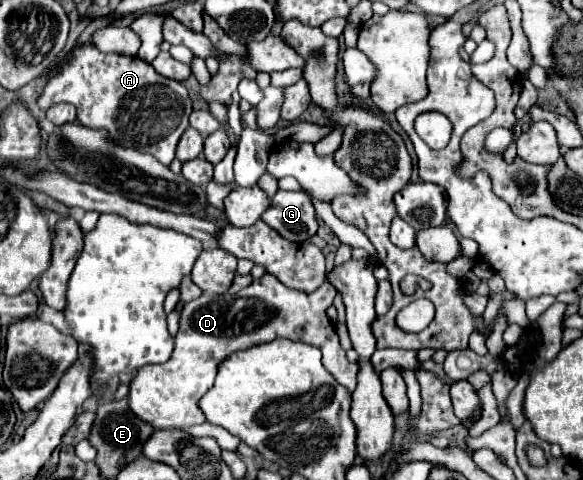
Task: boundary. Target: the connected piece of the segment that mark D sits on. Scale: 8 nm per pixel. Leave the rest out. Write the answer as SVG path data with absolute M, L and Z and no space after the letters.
M265 273L263 277L253 279L253 283L249 287L245 287L243 291L239 291L235 295L231 295L231 293L205 295L203 293L201 297L185 303L183 311L181 311L179 331L175 335L175 349L173 349L171 359L167 363L145 365L137 371L137 375L129 383L129 409L141 421L153 425L155 429L185 429L191 425L199 425L205 421L205 417L201 415L201 409L197 407L197 403L209 391L209 387L213 387L213 381L217 375L217 363L221 363L221 359L225 359L233 351L247 349L257 343L267 343L277 337L287 337L293 341L303 341L303 343L319 347L323 351L323 365L327 367L327 371L337 379L337 383L341 383L343 387L353 391L357 385L359 367L357 367L357 363L351 363L345 357L345 351L339 345L335 327L327 319L327 309L333 305L335 293L337 291L329 283L329 279L325 279L323 285L319 289L315 289L313 293L305 293L305 291L285 287L283 283L279 283L279 279L275 275Z

